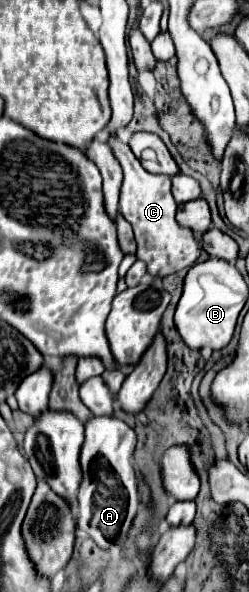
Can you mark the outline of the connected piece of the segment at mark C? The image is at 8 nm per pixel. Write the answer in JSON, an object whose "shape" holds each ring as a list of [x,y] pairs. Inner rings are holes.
{"shape":[[[117,135],[109,137],[107,143],[111,145],[125,173],[123,187],[121,187],[119,213],[131,223],[135,231],[137,259],[143,261],[147,265],[147,271],[157,277],[167,277],[181,269],[193,267],[201,249],[195,241],[195,233],[189,227],[179,225],[175,219],[177,203],[171,195],[171,179],[167,175],[153,175],[147,169],[143,169],[141,161],[133,155],[131,147],[123,143]]]}

